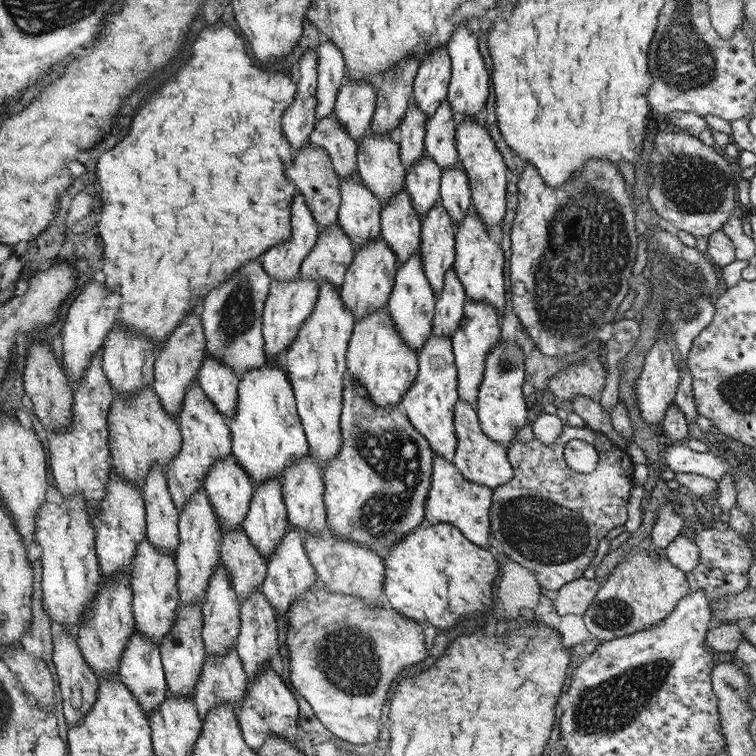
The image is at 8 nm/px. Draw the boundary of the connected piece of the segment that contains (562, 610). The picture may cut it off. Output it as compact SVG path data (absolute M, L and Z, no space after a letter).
M579 578L575 582L567 582L567 586L557 590L557 598L553 600L553 608L557 610L557 614L561 618L567 614L583 616L587 612L587 608L591 606L599 588L601 588L601 584L597 580Z

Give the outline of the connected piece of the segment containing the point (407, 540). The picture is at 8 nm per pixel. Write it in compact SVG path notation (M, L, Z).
M423 522L417 530L405 534L405 538L389 550L389 556L383 558L383 596L389 608L397 610L399 614L415 620L417 624L427 622L435 626L437 630L447 630L453 624L461 622L467 614L471 616L485 616L489 612L489 606L493 610L493 598L491 598L491 586L493 578L497 576L497 564L493 560L493 554L487 552L487 548L479 548L471 540L463 536L461 530L455 526L441 522L441 524L427 524Z

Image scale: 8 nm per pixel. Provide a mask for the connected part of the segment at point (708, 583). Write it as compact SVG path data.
M705 528L695 536L695 544L699 548L699 564L695 566L693 572L685 574L691 592L701 590L705 592L707 600L719 600L731 594L739 594L749 586L749 566L753 564L753 556L745 536L737 534L731 528L725 530Z

